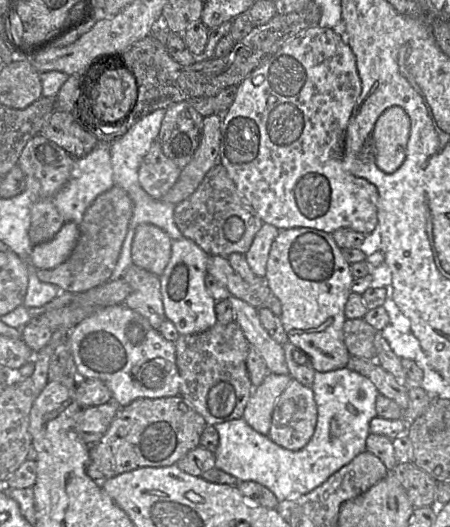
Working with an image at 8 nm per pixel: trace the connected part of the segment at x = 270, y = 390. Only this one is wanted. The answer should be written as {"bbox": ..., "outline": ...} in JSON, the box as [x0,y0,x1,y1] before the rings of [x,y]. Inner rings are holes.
{"bbox":[242,372,291,435],"outline":[[[269,372],[262,383],[254,387],[242,417],[256,432],[268,435],[275,402],[291,380],[289,374]]]}

